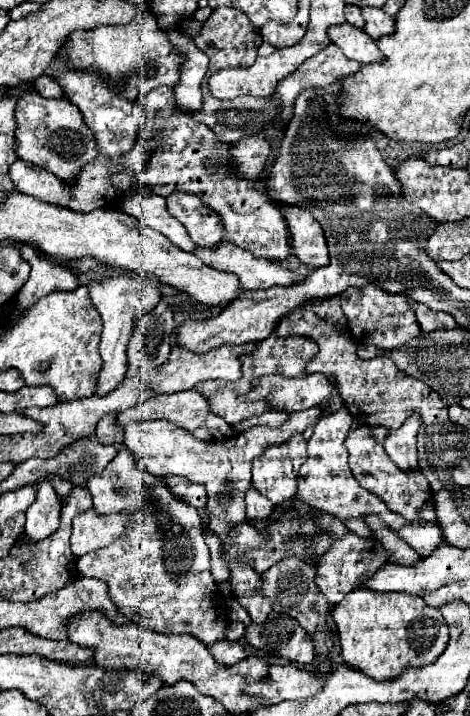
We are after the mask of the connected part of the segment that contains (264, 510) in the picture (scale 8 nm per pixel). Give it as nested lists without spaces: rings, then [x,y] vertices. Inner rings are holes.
[[[254,488],[246,492],[246,518],[248,520],[262,520],[268,518],[272,512],[274,504],[268,498],[262,498]]]

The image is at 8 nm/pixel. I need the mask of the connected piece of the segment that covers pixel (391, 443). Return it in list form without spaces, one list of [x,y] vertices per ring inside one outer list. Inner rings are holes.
[[[412,414],[396,432],[386,436],[384,448],[392,462],[402,472],[416,472],[418,470],[418,456],[416,456],[416,434],[422,422],[418,414]]]

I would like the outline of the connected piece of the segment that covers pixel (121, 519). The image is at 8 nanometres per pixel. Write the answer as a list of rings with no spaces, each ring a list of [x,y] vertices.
[[[94,510],[78,514],[72,520],[72,536],[70,536],[72,554],[80,558],[92,550],[108,546],[110,542],[114,542],[114,538],[120,538],[126,520],[128,520],[126,514],[100,516],[94,514]]]

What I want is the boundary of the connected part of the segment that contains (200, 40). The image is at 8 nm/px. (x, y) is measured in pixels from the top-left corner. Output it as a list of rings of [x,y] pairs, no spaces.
[[[218,8],[212,12],[212,16],[204,22],[204,30],[198,38],[194,38],[194,44],[210,58],[208,74],[214,74],[224,68],[236,68],[240,66],[250,66],[254,58],[254,40],[262,40],[262,36],[256,30],[250,30],[248,18],[234,8]]]

